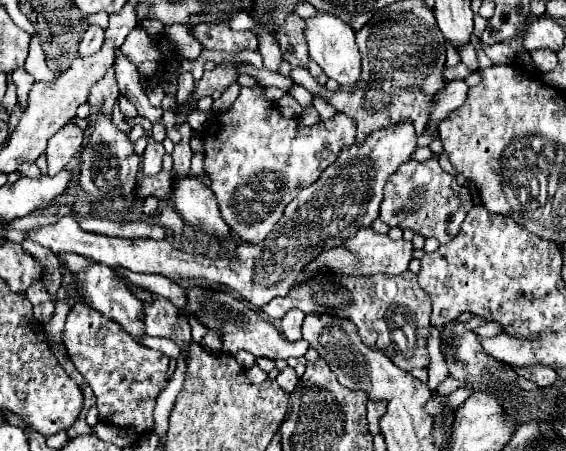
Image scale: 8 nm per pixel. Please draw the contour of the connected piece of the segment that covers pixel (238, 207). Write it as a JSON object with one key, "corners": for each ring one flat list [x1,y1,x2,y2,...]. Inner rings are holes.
{"corners":[[242,87,234,105,214,115,204,133,204,171,212,177,210,189,218,199,222,219,242,241,260,243,298,189,312,185,334,163,340,147,352,145,354,137,356,121,348,115,308,127,300,117,284,117,274,103,266,101,260,87],[292,137,300,141,294,161,288,155]]}

